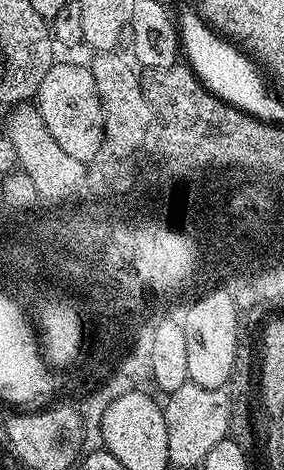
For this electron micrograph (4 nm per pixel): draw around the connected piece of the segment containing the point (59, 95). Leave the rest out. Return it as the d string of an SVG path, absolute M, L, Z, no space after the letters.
M59 60L44 75L36 98L38 114L44 119L44 127L60 148L77 161L95 160L102 150L104 135L104 111L100 95L96 91L96 79L92 79L89 64L73 65L70 61Z

